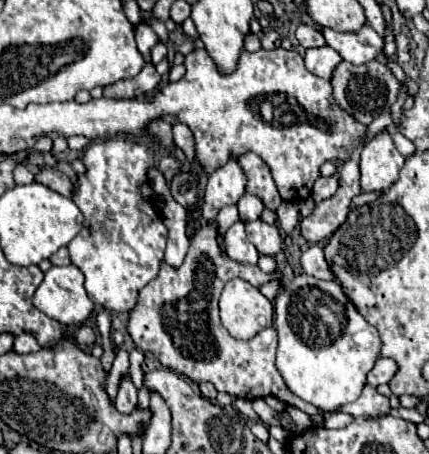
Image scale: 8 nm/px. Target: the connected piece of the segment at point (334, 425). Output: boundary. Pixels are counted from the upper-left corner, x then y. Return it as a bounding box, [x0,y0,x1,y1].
[324,412,353,429]

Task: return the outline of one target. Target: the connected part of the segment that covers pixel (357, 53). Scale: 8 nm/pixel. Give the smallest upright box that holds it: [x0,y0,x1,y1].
[321,27,383,65]

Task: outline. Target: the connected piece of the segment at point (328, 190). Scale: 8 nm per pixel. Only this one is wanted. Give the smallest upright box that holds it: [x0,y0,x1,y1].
[313,171,339,203]

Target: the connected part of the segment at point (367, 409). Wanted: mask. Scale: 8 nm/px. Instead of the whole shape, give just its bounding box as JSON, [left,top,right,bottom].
[339,385,389,417]

